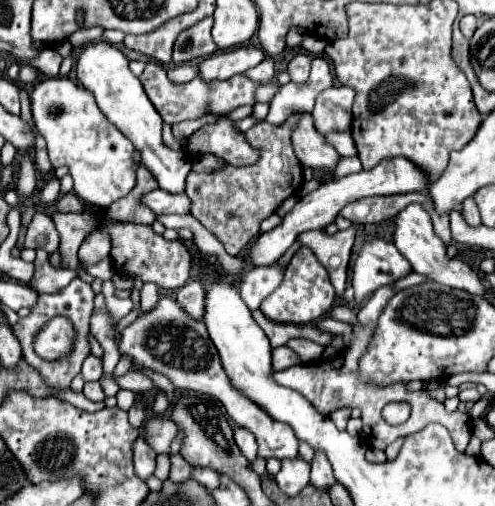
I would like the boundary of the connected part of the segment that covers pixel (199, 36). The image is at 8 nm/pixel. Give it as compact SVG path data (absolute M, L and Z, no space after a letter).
M212 18L200 20L194 28L184 30L174 44L174 64L202 60L216 52L216 44L210 36Z

